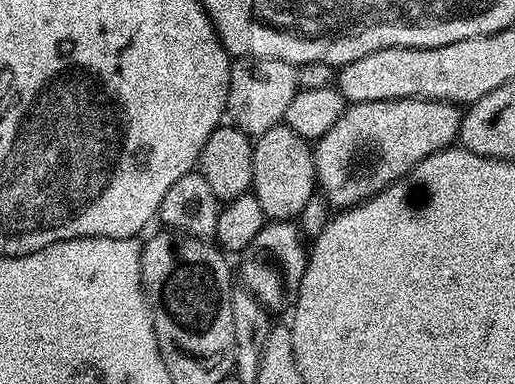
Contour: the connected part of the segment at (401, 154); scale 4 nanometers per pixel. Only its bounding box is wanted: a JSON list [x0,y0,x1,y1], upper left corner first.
[314,98,460,210]

